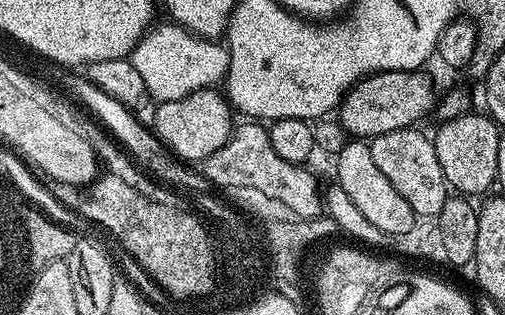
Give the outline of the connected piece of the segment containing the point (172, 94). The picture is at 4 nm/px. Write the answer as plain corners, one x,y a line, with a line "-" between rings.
165,23
147,28
128,57
132,66
136,66
144,86
148,86
148,94
162,103
186,97
196,89
219,85
231,62
228,47
215,39
195,36
181,25

